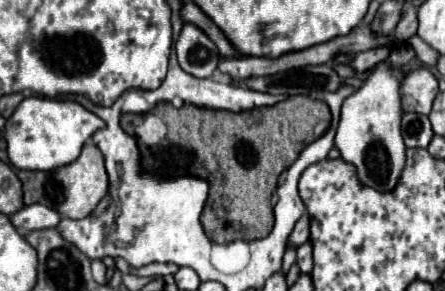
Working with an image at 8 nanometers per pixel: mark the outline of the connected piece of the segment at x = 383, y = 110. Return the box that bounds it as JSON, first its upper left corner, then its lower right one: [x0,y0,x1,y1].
[335,62,405,192]

